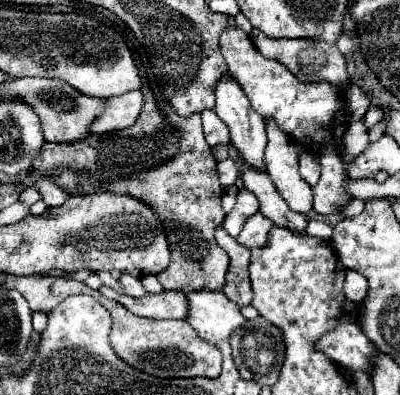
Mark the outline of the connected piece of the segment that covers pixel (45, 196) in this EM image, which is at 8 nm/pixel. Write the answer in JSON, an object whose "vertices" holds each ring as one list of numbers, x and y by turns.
{"vertices":[[39,176,37,182,33,184,33,188,41,194,41,200,47,206,61,206,69,198,57,184,53,184,51,180,47,180,45,176]]}

